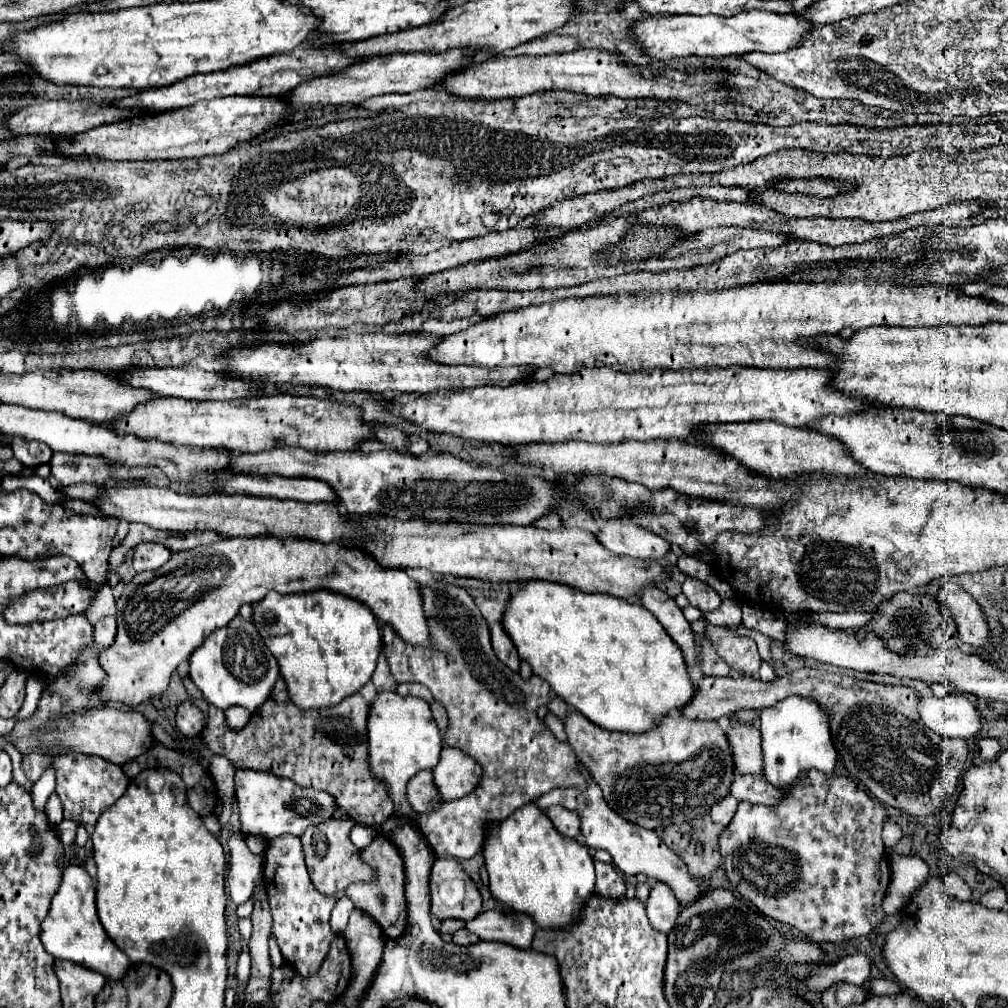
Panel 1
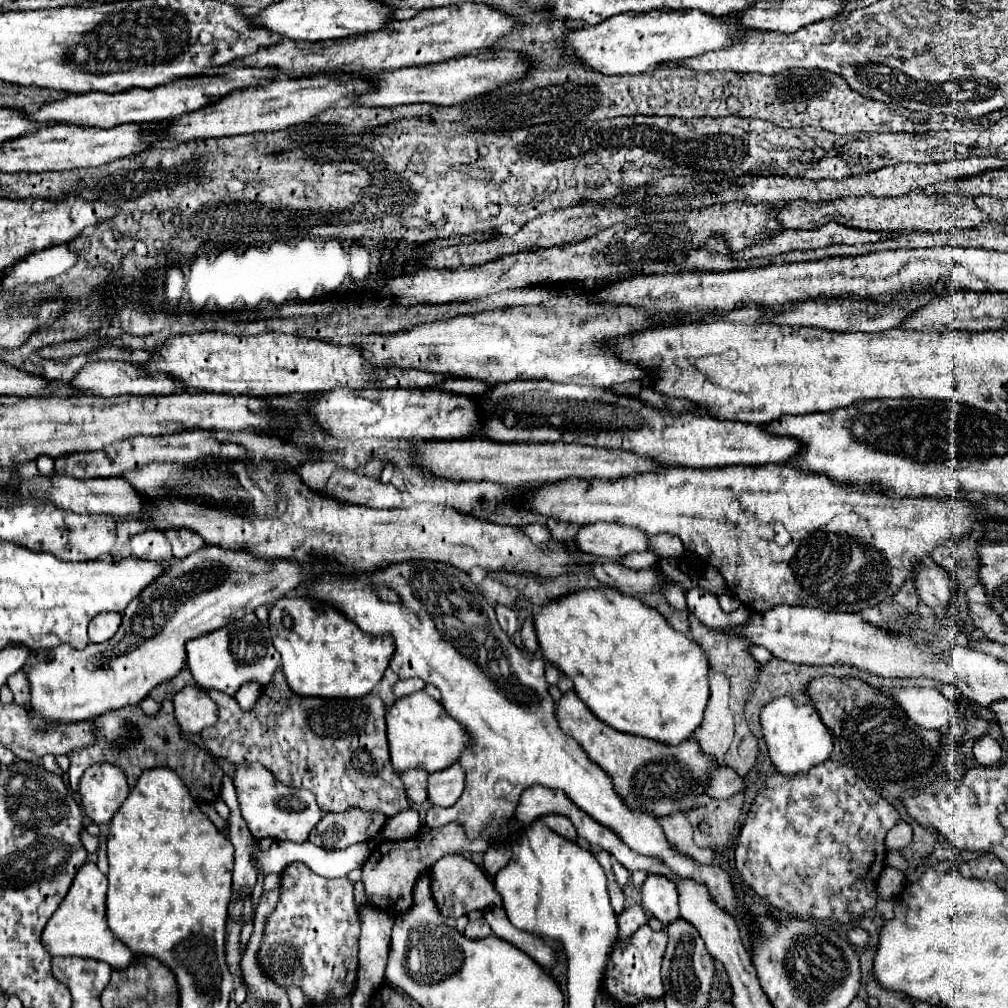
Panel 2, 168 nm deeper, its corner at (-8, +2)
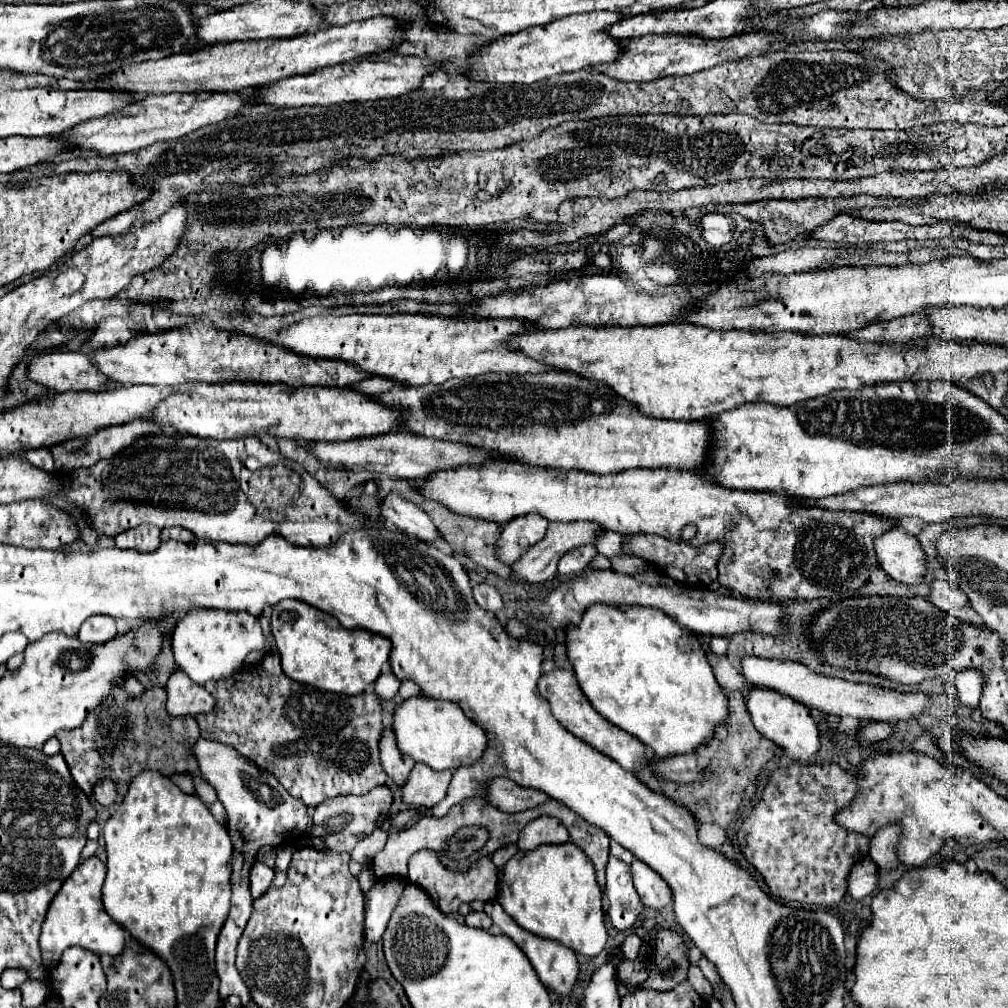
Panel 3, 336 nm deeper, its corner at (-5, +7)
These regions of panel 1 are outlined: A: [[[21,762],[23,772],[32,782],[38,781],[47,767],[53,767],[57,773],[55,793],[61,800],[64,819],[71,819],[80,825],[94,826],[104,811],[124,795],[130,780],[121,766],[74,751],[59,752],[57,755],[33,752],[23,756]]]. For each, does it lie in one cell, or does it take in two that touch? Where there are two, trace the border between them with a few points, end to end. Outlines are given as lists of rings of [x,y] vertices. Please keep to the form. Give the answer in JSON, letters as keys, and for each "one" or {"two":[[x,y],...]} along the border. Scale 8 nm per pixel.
{"A":"one"}

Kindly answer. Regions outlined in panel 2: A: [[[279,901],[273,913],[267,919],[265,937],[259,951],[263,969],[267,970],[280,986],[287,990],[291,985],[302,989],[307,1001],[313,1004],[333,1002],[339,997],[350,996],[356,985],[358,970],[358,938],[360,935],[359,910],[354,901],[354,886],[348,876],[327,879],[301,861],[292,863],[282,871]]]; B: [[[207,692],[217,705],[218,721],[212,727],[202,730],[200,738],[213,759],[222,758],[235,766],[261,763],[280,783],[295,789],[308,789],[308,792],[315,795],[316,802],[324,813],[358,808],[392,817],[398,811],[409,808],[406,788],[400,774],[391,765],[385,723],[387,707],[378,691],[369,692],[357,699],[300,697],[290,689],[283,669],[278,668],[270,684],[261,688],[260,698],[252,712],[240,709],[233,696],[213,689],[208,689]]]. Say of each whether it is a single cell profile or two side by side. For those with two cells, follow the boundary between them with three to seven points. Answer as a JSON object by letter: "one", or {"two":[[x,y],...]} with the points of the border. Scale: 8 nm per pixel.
{"A":"one","B":"one"}

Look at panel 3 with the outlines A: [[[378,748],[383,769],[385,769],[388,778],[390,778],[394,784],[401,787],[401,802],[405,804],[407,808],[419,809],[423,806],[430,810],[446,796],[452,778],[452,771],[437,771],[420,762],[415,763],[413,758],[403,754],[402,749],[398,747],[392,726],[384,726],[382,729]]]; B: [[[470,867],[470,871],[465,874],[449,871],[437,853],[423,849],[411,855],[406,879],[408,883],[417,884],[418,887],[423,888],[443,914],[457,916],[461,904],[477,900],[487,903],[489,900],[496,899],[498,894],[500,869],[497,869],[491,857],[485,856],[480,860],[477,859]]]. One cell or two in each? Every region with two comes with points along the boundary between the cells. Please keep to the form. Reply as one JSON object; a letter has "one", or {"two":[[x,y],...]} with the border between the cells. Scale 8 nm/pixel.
{"A":{"two":[[416,763],[412,766],[400,786]]},"B":"one"}

